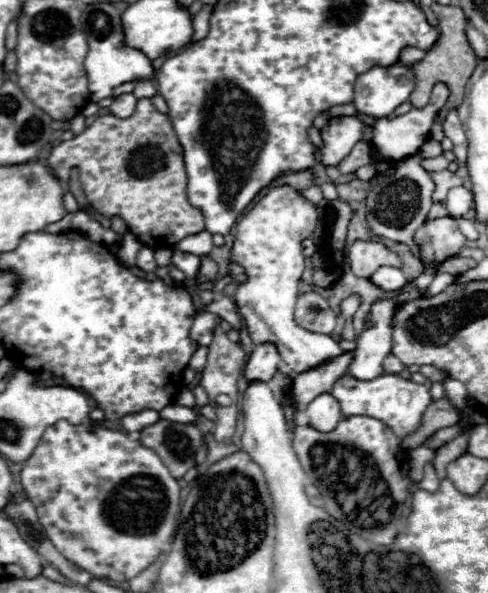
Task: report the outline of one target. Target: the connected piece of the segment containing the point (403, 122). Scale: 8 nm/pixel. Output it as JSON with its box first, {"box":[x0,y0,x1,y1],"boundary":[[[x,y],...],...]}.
{"box":[372,82,450,162],"boundary":[[[438,82],[438,84],[434,86],[434,90],[432,90],[430,102],[428,102],[424,108],[412,108],[408,114],[398,116],[398,118],[392,118],[392,120],[390,120],[390,118],[380,118],[380,120],[376,120],[372,142],[374,142],[374,146],[378,148],[380,156],[386,158],[386,160],[398,162],[398,160],[404,160],[404,158],[408,158],[408,156],[412,156],[412,154],[418,154],[418,152],[420,152],[420,146],[426,142],[426,138],[428,138],[428,134],[430,134],[430,128],[432,128],[432,124],[434,124],[436,114],[442,110],[442,106],[446,104],[448,96],[450,96],[448,86],[442,84],[442,82]]]}

